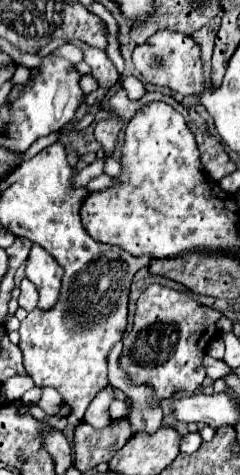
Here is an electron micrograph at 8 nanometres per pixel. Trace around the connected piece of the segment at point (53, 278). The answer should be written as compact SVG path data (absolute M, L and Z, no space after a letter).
M33 244L27 256L25 274L39 290L39 308L49 310L55 304L55 298L59 296L59 284L61 284L59 264L43 246Z

